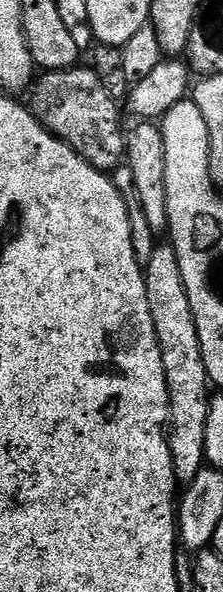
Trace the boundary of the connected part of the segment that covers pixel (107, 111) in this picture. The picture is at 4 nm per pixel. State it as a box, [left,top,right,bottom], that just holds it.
[28,68,126,174]

